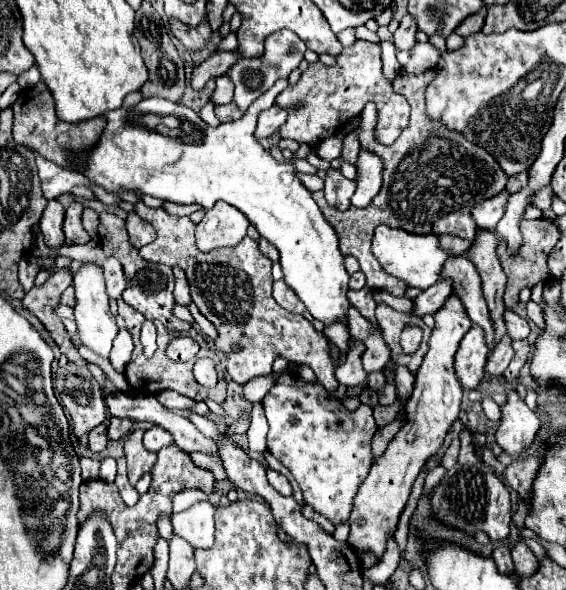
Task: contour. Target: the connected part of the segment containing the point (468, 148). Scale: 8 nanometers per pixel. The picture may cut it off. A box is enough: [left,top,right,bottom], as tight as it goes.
[314,70,508,296]

